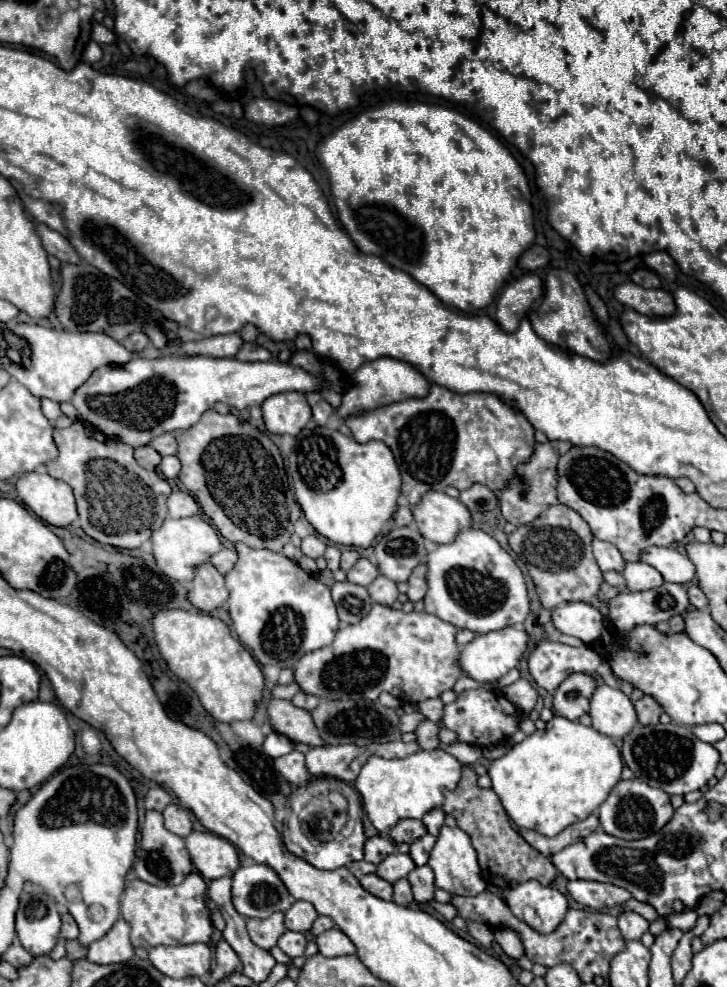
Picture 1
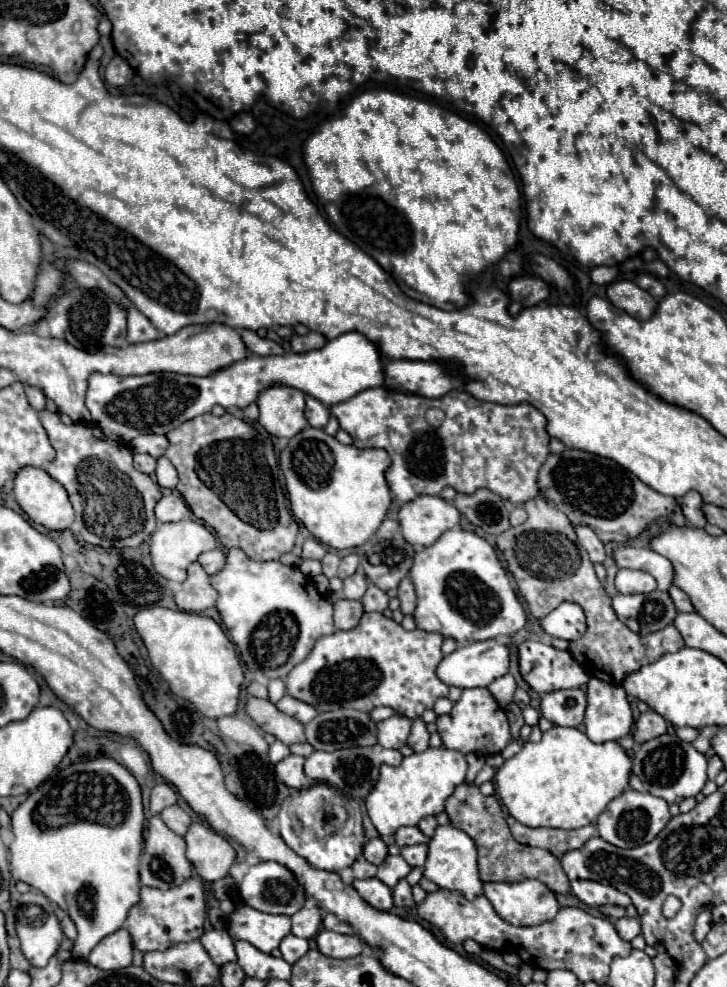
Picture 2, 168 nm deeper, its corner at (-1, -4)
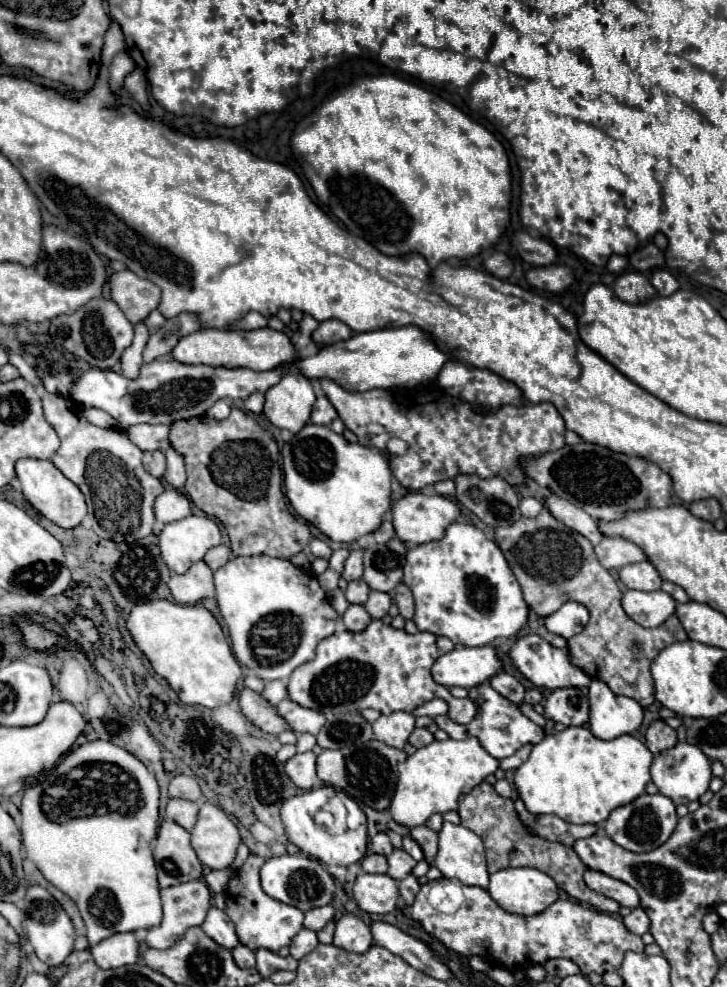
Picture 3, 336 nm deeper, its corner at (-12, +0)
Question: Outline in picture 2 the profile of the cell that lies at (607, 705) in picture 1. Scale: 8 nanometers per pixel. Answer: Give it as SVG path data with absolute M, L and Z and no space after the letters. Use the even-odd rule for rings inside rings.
M591 677L587 683L585 733L593 743L617 741L629 735L633 713L621 685L611 685Z

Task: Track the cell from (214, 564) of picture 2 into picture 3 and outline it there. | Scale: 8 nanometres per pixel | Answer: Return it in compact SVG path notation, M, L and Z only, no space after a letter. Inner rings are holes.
M218 545L218 547L212 547L212 549L206 553L204 561L208 563L208 567L210 567L212 571L216 571L216 569L220 569L222 565L226 565L226 563L230 561L230 555L232 555L232 551L230 551L226 545Z

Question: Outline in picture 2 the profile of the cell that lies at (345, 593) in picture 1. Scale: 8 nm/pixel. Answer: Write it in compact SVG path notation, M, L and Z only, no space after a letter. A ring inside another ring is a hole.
M339 599L335 603L335 627L337 629L353 629L361 615L363 615L363 605L359 601L347 601L347 599Z

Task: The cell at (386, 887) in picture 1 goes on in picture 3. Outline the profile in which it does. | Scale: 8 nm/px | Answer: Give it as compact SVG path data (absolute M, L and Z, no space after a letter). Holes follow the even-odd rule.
M360 873L354 883L354 897L360 909L372 915L384 915L398 905L398 883L390 875L370 875Z

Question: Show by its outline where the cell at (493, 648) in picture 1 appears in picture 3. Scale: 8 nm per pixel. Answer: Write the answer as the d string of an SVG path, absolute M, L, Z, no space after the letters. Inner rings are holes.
M492 645L462 647L444 653L432 667L432 677L444 687L472 689L488 683L502 669L498 651Z

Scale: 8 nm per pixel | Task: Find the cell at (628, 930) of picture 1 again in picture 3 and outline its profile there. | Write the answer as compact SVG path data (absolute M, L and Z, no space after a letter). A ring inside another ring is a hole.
M636 907L630 915L624 917L624 925L628 927L628 931L632 931L636 935L644 935L650 929L650 919L642 907Z

